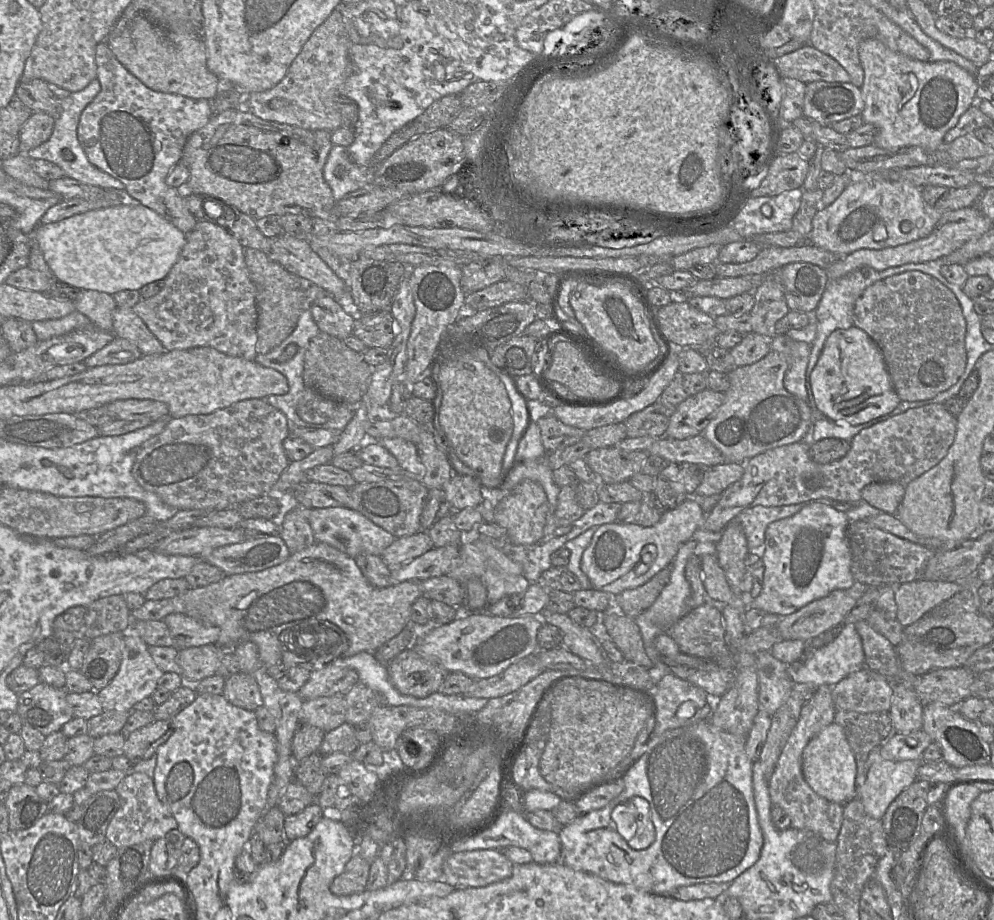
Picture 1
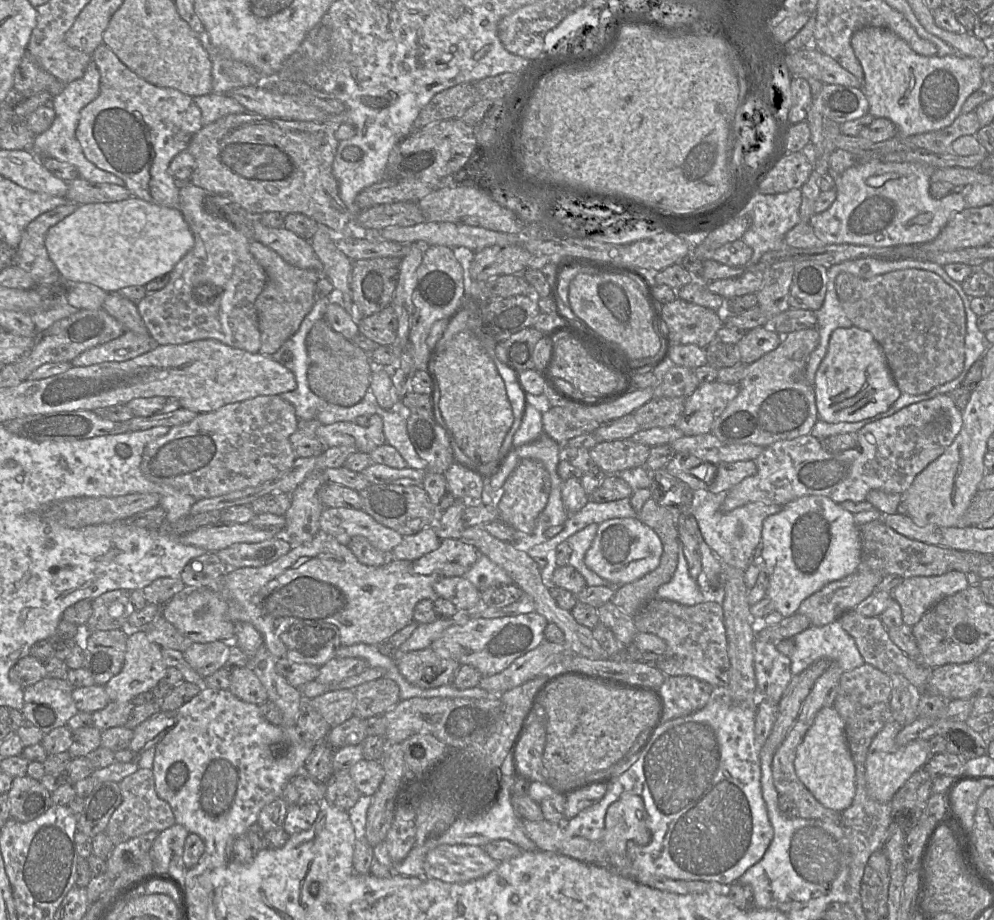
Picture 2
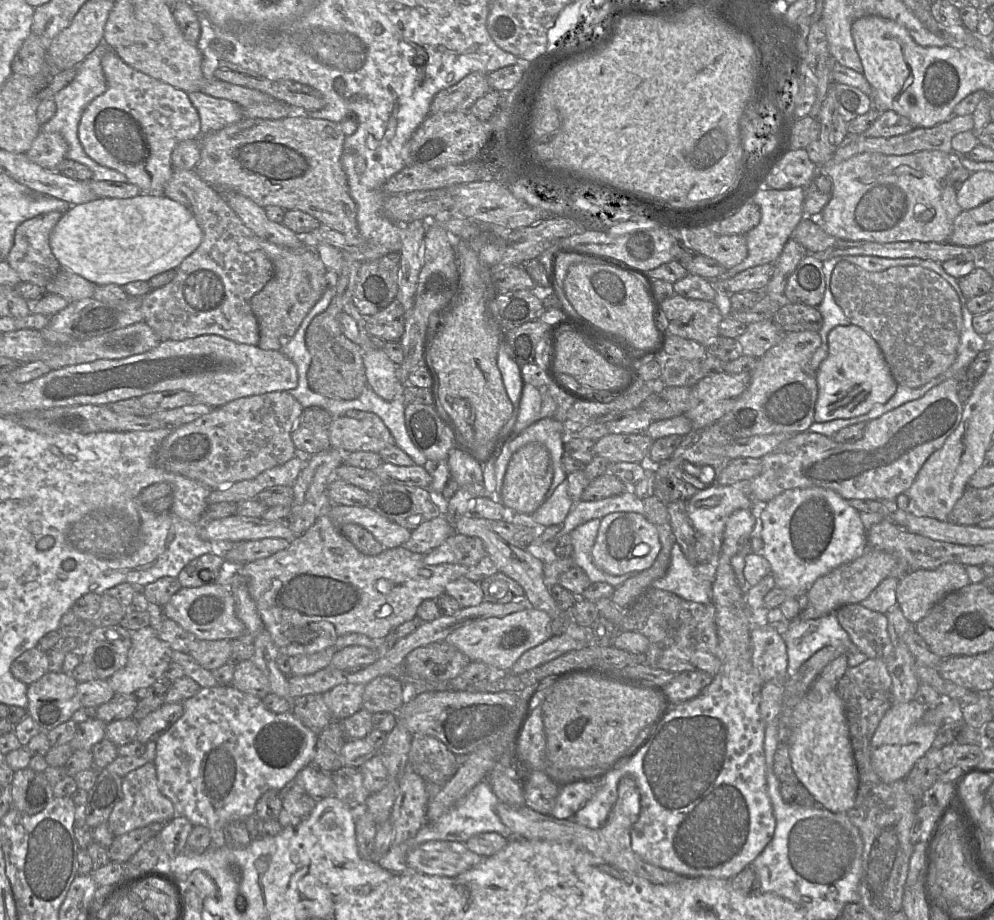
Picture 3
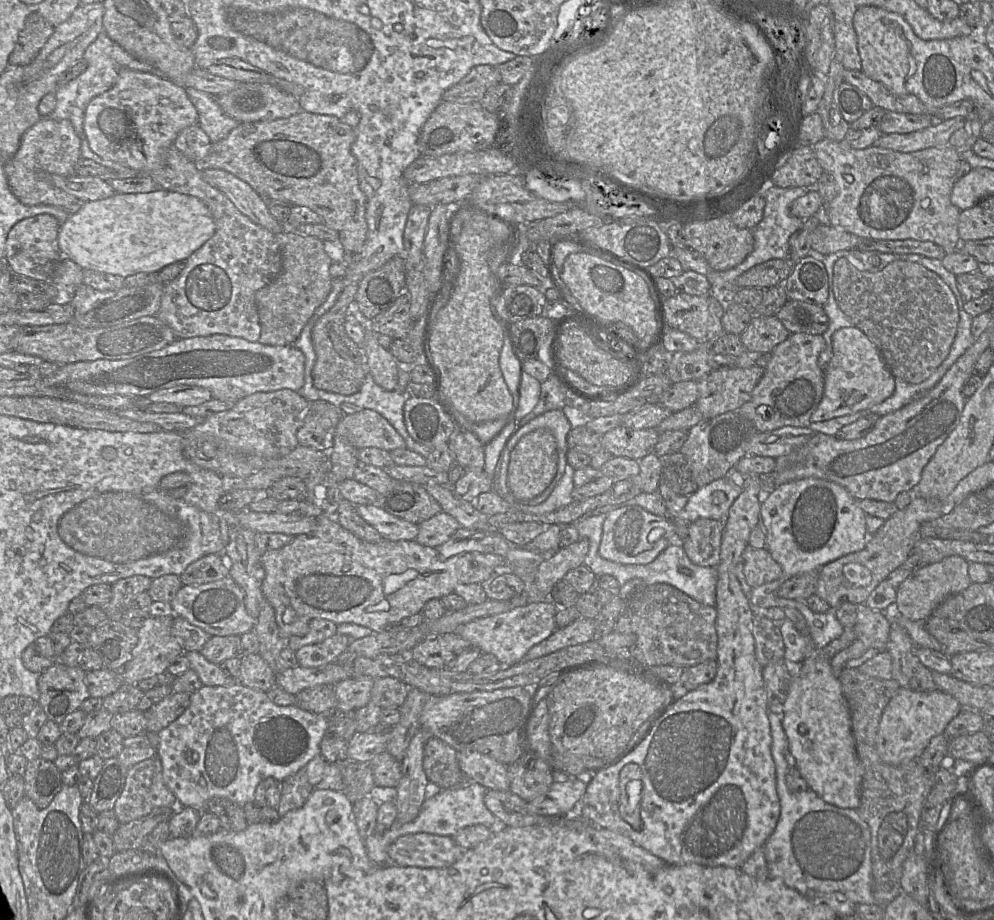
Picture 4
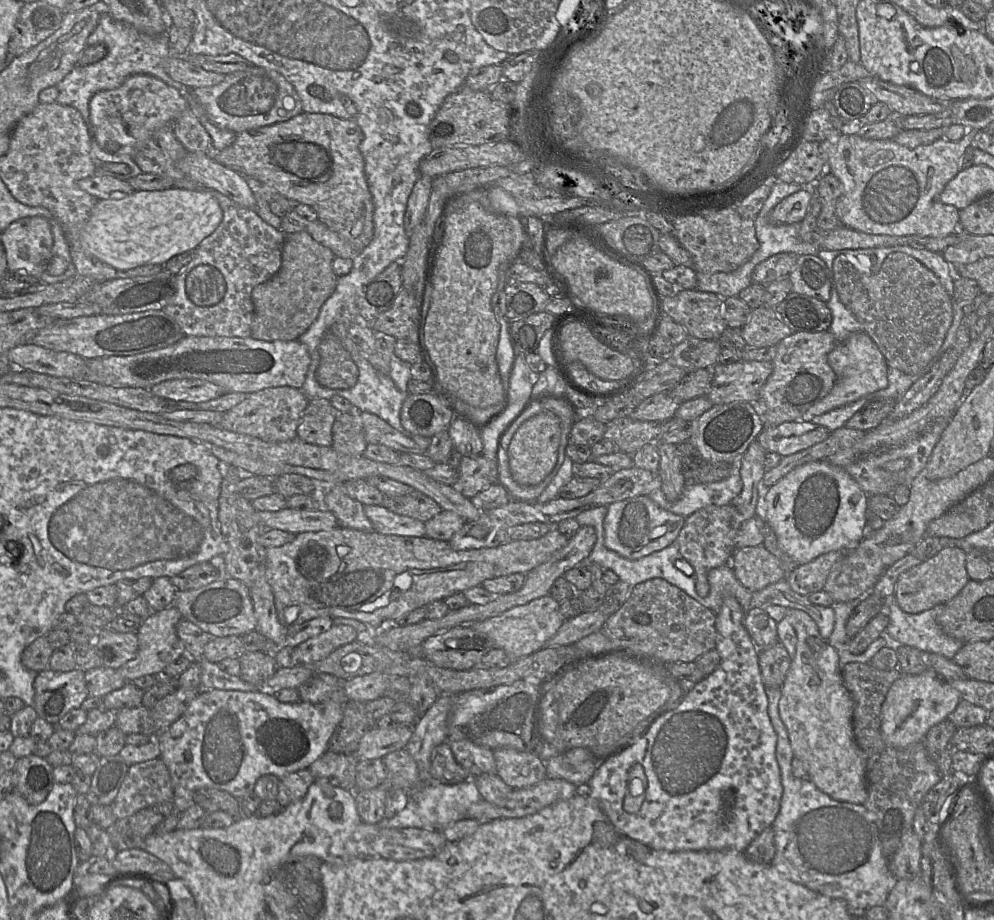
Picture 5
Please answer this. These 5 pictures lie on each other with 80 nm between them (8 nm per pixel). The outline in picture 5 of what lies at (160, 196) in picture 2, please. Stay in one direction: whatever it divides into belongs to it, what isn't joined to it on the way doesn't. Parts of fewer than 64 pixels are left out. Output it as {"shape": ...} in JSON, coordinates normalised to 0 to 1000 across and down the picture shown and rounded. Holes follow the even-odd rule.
{"shape":[[[146,80],[130,83],[117,97],[97,100],[90,109],[90,125],[93,153],[96,153],[105,164],[117,168],[129,168],[135,173],[136,166],[144,160],[155,143],[170,135],[175,135],[178,128],[189,118],[189,111],[184,100],[170,93],[163,87]]]}

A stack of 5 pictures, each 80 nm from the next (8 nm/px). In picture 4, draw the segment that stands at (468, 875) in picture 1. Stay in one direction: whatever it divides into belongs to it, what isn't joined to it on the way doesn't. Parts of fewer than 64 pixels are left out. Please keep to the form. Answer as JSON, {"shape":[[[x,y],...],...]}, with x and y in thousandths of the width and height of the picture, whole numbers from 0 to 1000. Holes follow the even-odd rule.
{"shape":[[[432,905],[404,908],[390,922],[391,933],[402,942],[449,943],[466,926],[454,909]]]}

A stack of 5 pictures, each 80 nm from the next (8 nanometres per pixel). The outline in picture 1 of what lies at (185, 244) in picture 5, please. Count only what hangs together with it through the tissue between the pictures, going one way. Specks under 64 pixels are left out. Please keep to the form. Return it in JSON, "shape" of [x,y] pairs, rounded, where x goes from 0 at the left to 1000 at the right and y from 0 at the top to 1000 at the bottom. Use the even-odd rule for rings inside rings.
{"shape":[[[122,221],[38,245],[35,259],[57,305],[112,322],[166,303],[187,264],[186,253],[141,221]]]}

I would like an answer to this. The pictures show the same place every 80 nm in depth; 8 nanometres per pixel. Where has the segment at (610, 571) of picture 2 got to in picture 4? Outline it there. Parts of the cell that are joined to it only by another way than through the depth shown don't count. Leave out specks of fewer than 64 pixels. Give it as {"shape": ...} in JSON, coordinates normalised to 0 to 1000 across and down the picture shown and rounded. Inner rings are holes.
{"shape":[[[634,549],[610,559],[603,602],[624,613],[651,614],[677,591],[687,595],[687,588],[682,583],[679,568],[674,562],[659,560],[642,549]]]}

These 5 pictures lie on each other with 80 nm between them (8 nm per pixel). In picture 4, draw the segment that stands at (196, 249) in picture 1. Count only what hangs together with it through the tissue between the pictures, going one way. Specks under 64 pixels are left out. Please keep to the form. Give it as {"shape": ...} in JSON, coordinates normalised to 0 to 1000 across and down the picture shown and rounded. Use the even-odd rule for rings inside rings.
{"shape":[[[175,160],[166,168],[164,180],[152,187],[151,191],[160,205],[201,216],[211,228],[217,245],[214,257],[186,284],[180,300],[171,309],[162,309],[161,335],[156,343],[173,359],[177,368],[223,363],[259,372],[262,350],[257,320],[275,307],[284,293],[283,267],[279,255],[243,233],[227,212],[205,196],[199,177],[190,174]]]}

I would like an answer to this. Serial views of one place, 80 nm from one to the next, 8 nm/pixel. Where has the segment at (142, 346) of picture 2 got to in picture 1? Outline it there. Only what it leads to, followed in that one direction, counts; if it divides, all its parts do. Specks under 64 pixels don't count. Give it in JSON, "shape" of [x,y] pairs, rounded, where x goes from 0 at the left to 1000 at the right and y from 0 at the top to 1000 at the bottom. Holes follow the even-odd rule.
{"shape":[[[116,366],[112,372],[84,391],[84,395],[89,400],[109,396],[128,396],[143,387],[143,383],[136,373]]]}

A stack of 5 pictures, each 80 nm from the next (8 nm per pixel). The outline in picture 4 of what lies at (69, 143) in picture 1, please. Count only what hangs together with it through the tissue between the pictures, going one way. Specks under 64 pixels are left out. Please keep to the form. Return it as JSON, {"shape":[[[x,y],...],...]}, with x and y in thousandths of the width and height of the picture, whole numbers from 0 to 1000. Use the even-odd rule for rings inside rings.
{"shape":[[[103,34],[89,50],[84,63],[88,67],[88,74],[73,87],[57,93],[53,100],[56,108],[56,115],[48,127],[54,130],[69,130],[81,152],[81,171],[93,174],[109,183],[113,188],[113,195],[128,195],[135,192],[138,190],[136,185],[127,180],[123,182],[123,179],[118,176],[105,173],[92,163],[89,152],[85,146],[85,124],[89,112],[94,107],[115,93],[119,85],[119,79],[123,74],[129,74],[144,79],[154,79],[158,77],[150,68],[142,66],[131,60],[121,49],[112,43],[105,34]]]}

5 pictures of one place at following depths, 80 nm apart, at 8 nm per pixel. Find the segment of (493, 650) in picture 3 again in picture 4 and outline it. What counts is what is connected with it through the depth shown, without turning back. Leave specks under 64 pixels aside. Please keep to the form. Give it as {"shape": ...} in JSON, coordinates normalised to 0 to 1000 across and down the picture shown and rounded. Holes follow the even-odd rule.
{"shape":[[[550,651],[544,654],[532,654],[509,665],[478,673],[459,686],[465,693],[481,703],[485,710],[500,714],[506,724],[515,724],[525,718],[529,710],[538,701],[551,695],[560,684],[558,670],[561,659]]]}

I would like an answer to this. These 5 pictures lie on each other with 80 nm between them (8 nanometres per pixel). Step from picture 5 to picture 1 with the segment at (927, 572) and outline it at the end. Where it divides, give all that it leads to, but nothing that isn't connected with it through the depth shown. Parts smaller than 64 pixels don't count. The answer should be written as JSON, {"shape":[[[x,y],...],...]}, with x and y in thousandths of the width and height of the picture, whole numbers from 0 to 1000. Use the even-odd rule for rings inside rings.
{"shape":[[[923,629],[900,637],[901,673],[910,683],[968,640],[965,633]]]}

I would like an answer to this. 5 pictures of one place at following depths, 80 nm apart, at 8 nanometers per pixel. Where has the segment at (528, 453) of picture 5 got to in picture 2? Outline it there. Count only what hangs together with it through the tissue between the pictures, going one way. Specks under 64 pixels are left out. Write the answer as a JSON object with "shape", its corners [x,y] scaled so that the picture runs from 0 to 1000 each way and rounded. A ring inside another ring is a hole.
{"shape":[[[534,499],[524,500],[506,527],[507,536],[500,551],[502,564],[520,577],[534,580],[551,546],[553,527],[552,514],[545,503]]]}

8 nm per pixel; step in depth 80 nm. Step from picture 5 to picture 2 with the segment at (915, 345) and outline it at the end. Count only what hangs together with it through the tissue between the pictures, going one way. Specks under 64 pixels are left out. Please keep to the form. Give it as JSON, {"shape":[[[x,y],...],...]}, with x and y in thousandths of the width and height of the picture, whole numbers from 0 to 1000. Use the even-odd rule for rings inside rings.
{"shape":[[[910,291],[874,303],[845,297],[840,305],[844,327],[859,354],[874,360],[885,374],[906,427],[925,429],[962,411],[971,391],[972,340],[963,316],[942,297]]]}

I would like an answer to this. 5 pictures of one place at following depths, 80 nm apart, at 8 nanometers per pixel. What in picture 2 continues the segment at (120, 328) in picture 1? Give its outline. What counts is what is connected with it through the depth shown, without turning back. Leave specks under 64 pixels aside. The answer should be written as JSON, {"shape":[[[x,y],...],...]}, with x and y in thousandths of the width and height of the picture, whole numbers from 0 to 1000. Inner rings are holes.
{"shape":[[[118,317],[109,318],[104,329],[104,336],[119,348],[126,360],[133,360],[141,364],[151,364],[139,339],[138,330],[124,321]]]}

